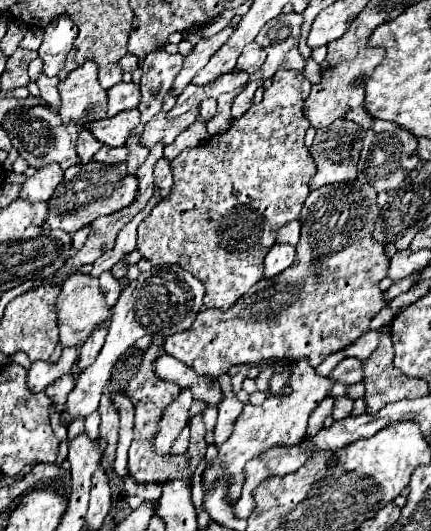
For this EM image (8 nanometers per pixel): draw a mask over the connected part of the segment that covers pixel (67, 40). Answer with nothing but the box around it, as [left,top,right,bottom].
[39,17,77,77]

